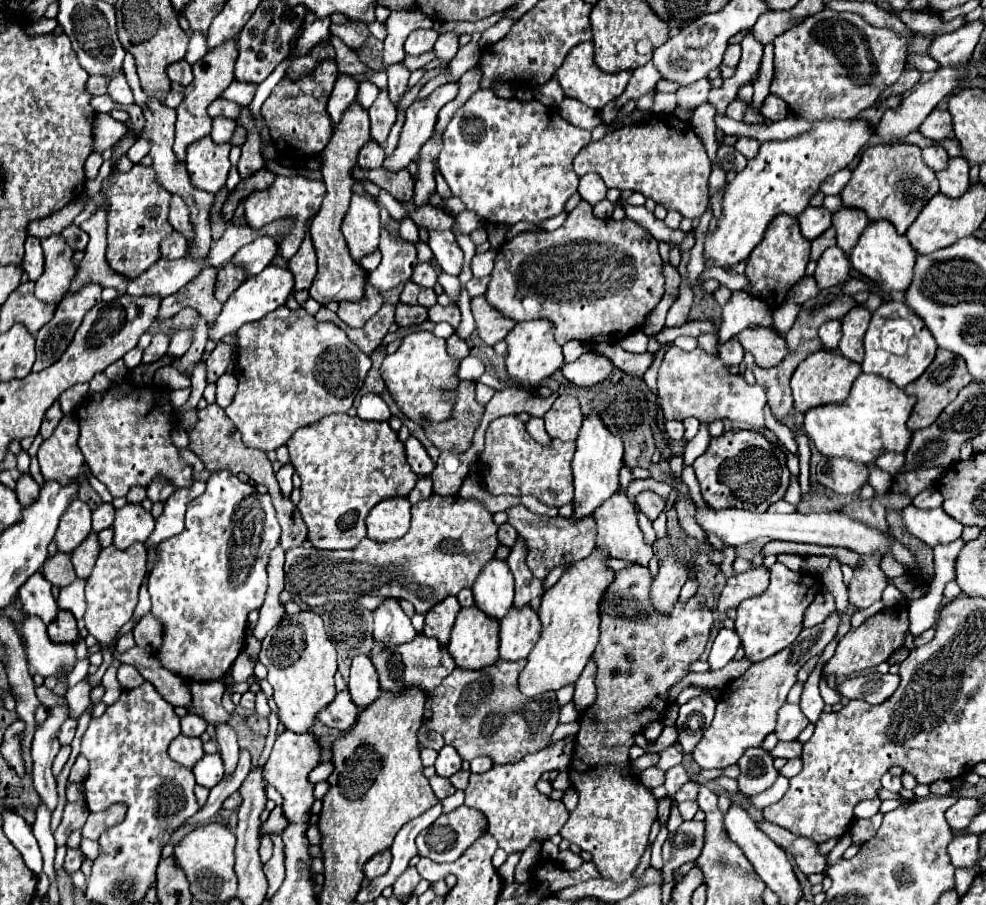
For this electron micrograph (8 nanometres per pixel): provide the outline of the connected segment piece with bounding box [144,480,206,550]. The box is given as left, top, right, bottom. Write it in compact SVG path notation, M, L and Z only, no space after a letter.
M194 480L192 486L188 488L180 488L176 490L164 504L164 512L162 516L156 518L156 528L154 532L150 534L150 538L146 540L146 550L160 544L162 540L174 536L174 532L180 532L184 528L184 512L186 512L186 504L188 500L204 494L206 490L206 484L200 482L200 480Z

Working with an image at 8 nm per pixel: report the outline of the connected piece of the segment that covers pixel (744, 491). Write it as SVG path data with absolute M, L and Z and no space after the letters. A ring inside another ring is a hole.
M728 430L722 436L712 438L706 452L698 456L692 466L704 502L718 510L748 508L752 512L766 512L774 502L782 500L790 486L786 454L754 430Z

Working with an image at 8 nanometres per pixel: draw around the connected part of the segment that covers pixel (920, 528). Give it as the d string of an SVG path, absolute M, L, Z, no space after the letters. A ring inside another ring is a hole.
M914 504L902 510L902 520L906 530L918 540L926 542L928 546L958 540L964 528L960 522L952 520L942 508L922 510L922 508L916 508Z

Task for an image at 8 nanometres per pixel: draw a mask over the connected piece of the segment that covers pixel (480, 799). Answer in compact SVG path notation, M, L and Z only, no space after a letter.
M558 740L552 746L546 746L540 752L524 756L516 764L494 766L484 774L472 774L470 784L466 788L464 804L480 810L488 820L488 832L498 840L498 846L508 854L522 852L532 840L546 840L560 832L566 824L570 812L562 804L562 800L552 800L536 790L538 778L548 770L564 770L568 768L568 756L564 754L566 740Z

